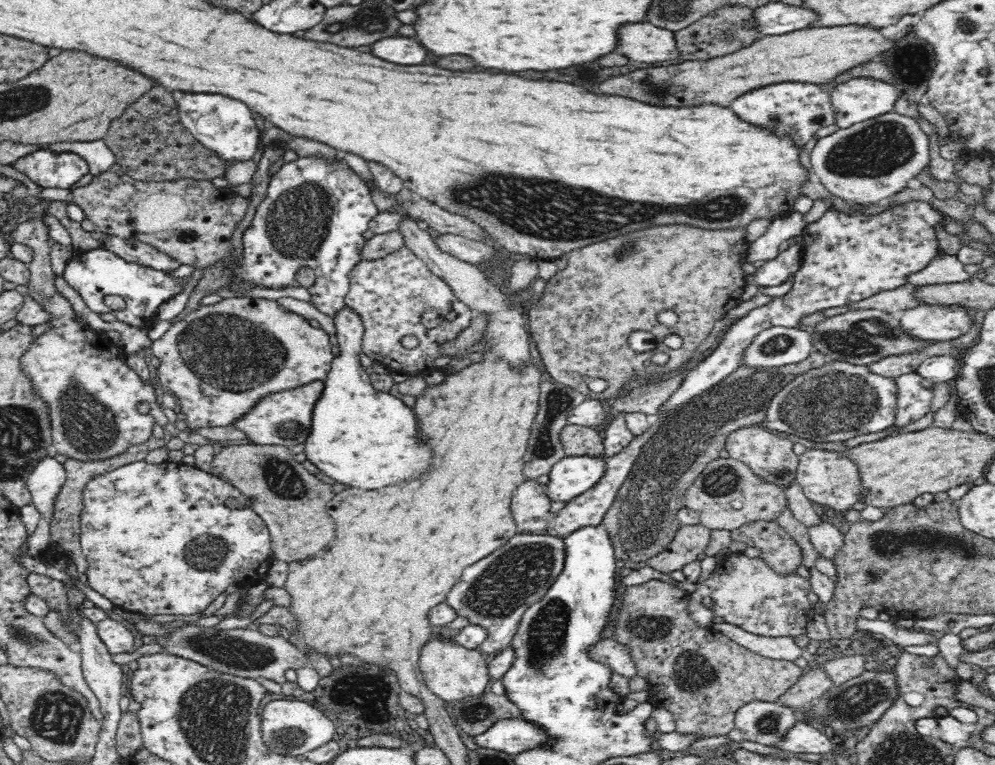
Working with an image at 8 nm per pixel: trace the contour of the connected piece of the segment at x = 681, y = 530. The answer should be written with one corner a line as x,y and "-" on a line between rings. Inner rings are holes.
702,523
682,525
677,528
674,538
656,556
645,563
664,574
681,570
681,566
694,559
701,559
702,552
710,540
711,528

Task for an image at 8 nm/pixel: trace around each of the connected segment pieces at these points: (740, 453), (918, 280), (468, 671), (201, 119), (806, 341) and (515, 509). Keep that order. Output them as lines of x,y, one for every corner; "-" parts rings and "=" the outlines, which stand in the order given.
752,425
742,427
731,432
725,440
724,450
730,458
742,461
747,464
755,474
764,478
767,482
782,485
785,488
790,482
796,480
796,472
799,457
792,451
793,444
787,439
770,433
767,428
=
939,252
918,272
906,276
906,284
914,287
925,285
950,284
966,282
970,276
964,271
964,264
958,261
956,255
=
448,638
426,644
420,654
419,667
426,687
442,701
458,701
483,694
491,679
488,663
478,649
466,650
=
192,92
176,94
176,104
181,123
195,140
200,141
207,149
218,153
226,162
233,163
257,157
259,131
246,104
220,94
192,94
=
772,326
768,330
760,332
752,345
744,350
742,364
750,367
777,367
786,366
792,363
802,362
810,356
814,350
813,339
808,332
800,330
798,326
786,328
784,326
=
526,480
515,488
509,509
517,532
534,533
550,527
555,515
548,513
551,503
545,495
545,485
536,485
534,481

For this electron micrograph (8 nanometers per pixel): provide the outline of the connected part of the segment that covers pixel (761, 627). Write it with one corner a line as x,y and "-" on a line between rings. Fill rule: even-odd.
734,553
730,558
717,562
709,579
700,585
690,595
687,609
691,619
704,629
712,629
714,618
721,618
724,622
740,627
742,630
767,637
793,637
805,632
808,620
812,620
814,609
808,601
806,594
811,590
811,582
802,576
790,574
790,576
778,576
763,560
758,557
748,558
740,553
-
702,600
712,600
710,606
704,605

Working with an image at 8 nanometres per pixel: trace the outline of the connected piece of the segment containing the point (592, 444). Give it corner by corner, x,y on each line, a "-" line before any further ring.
564,425
559,434
559,441
563,448
562,454
565,456
591,456
592,458
605,456
600,434
590,427

